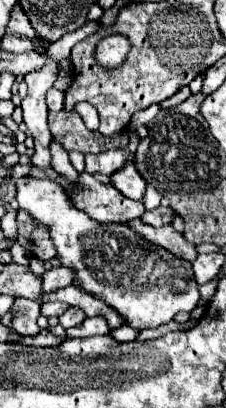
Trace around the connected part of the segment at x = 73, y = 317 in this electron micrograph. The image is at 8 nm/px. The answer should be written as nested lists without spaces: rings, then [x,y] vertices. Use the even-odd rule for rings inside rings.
[[[71,306],[63,316],[59,316],[59,324],[67,330],[67,328],[73,328],[73,326],[79,326],[85,318],[87,318],[87,316],[83,314],[83,310]]]

